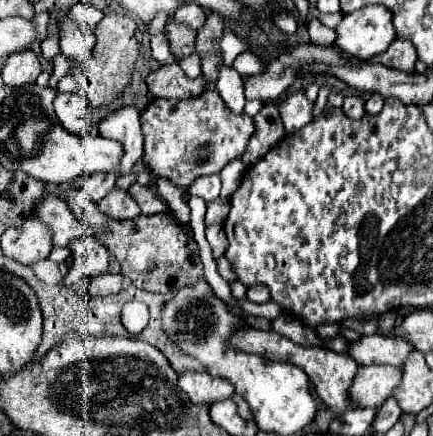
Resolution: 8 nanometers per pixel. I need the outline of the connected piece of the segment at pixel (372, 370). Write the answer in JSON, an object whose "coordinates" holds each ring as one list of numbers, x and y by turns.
{"coordinates":[[392,365,360,367,348,391,352,409,380,407,388,397,392,397,392,391,400,381,402,371,398,367]]}

